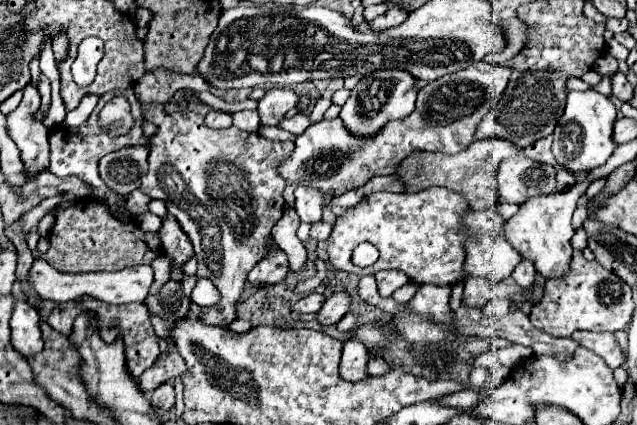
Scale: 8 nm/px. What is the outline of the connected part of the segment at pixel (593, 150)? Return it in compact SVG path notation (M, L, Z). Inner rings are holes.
M594 89L570 91L564 115L560 117L560 123L554 129L552 153L554 153L556 163L572 173L584 173L584 171L602 167L616 149L616 143L612 141L612 129L614 129L616 115L618 111L614 103L608 97L600 95L598 91ZM578 125L582 131L578 131Z

